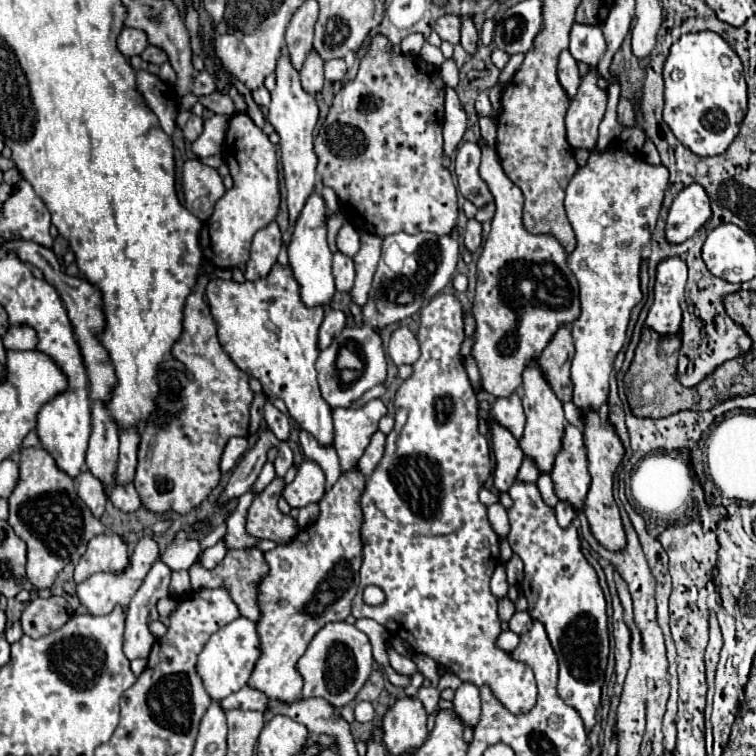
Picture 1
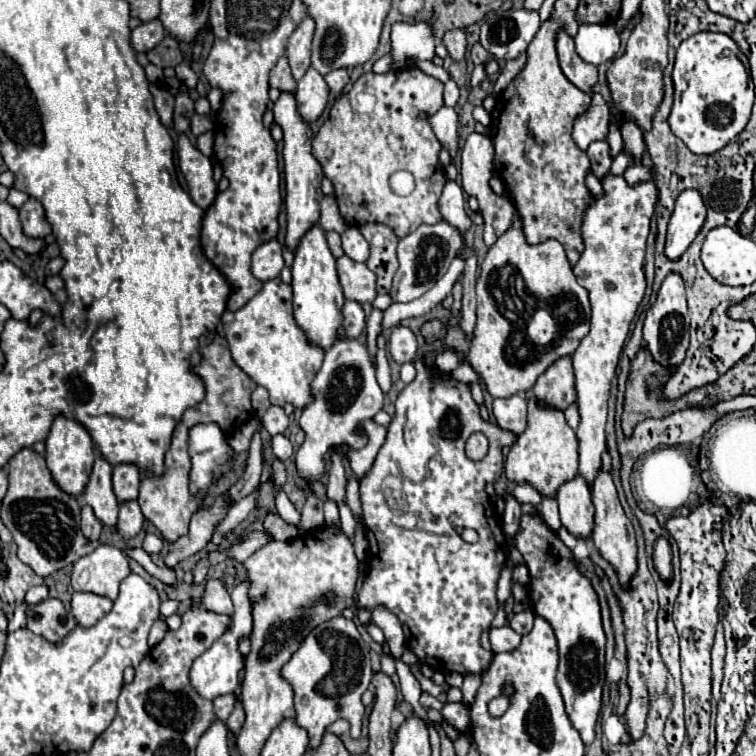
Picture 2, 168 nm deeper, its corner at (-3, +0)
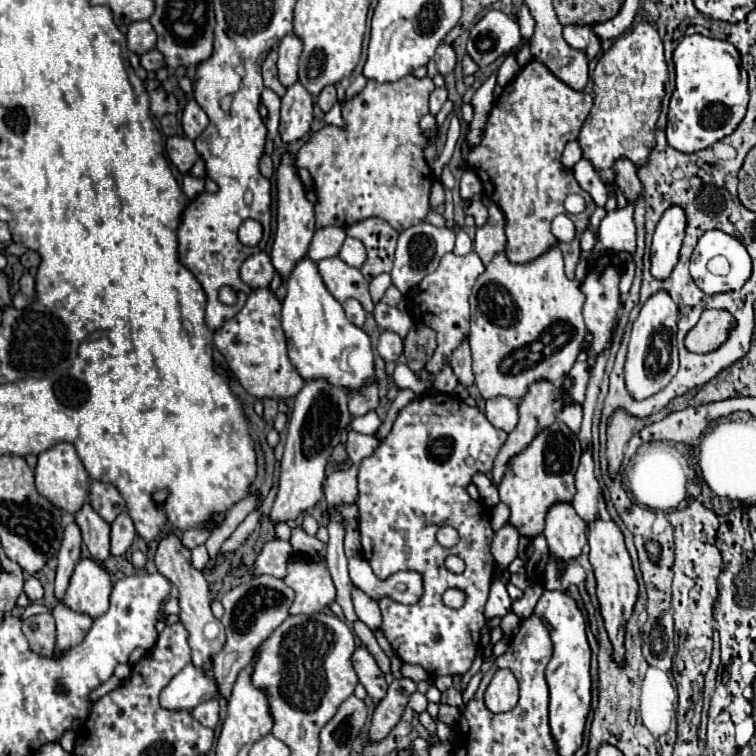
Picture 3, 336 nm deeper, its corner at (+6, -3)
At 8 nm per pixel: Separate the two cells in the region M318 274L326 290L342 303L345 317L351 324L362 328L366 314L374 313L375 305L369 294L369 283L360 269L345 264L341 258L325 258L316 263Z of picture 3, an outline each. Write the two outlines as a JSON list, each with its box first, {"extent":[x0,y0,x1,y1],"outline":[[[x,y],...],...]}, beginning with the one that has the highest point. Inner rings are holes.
[{"extent":[316,256,375,314],"outline":[[[338,256],[319,260],[316,265],[326,290],[337,302],[356,298],[364,306],[366,314],[374,313],[375,305],[369,294],[370,281],[364,278],[360,269],[348,266]]]},{"extent":[342,298,366,328],"outline":[[[348,298],[342,303],[343,310],[345,311],[345,317],[351,324],[362,328],[366,322],[366,313],[364,306],[356,298]]]}]

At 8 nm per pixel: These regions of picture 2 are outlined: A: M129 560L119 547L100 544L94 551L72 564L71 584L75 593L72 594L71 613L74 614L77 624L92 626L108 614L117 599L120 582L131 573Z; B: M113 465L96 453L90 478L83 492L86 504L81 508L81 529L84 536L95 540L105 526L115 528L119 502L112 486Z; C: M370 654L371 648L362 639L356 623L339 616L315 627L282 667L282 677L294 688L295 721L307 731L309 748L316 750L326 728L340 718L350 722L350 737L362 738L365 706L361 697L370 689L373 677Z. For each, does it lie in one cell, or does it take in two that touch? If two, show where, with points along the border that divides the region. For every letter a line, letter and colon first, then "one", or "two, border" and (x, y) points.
A: two, border (74, 591), (95, 592), (108, 596), (113, 601)
B: two, border (87, 504), (92, 508), (93, 513), (104, 526)
C: one

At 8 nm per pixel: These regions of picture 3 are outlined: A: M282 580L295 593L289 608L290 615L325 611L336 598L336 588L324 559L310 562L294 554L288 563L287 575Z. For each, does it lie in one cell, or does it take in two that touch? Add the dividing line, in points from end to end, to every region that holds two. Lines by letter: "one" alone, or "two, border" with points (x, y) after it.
A: one

